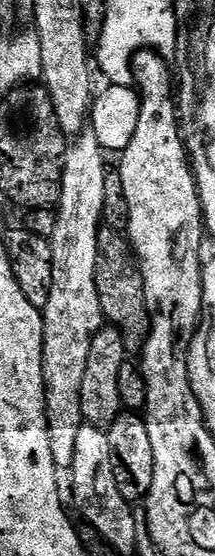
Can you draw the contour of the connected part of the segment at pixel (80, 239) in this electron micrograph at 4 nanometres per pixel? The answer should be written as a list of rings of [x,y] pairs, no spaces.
[[[89,128],[79,135],[78,139],[70,143],[67,151],[67,159],[63,165],[63,183],[61,184],[61,196],[57,207],[57,232],[53,232],[50,238],[53,248],[53,292],[49,292],[49,304],[42,310],[43,316],[43,379],[45,380],[45,404],[47,405],[47,423],[49,424],[49,449],[53,452],[53,464],[60,472],[70,471],[73,464],[73,456],[77,453],[77,432],[85,425],[81,412],[81,380],[85,380],[85,364],[89,364],[89,352],[95,339],[95,333],[104,329],[105,319],[101,312],[101,300],[97,300],[97,240],[99,232],[104,225],[103,205],[105,204],[105,176],[109,173],[109,166],[105,159],[105,151],[99,145],[97,136]]]

